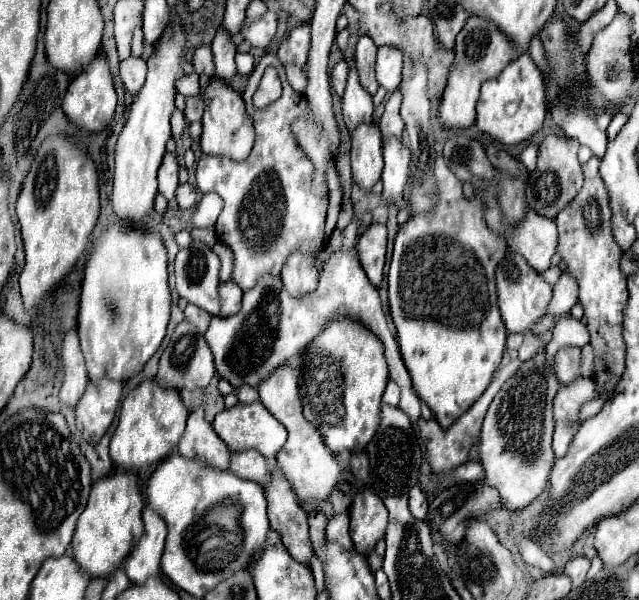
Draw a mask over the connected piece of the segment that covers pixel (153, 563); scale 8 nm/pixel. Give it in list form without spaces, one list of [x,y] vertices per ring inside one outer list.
[[[144,508],[144,534],[124,562],[124,570],[132,584],[142,584],[150,576],[160,576],[160,558],[166,542],[166,522],[152,510]]]

